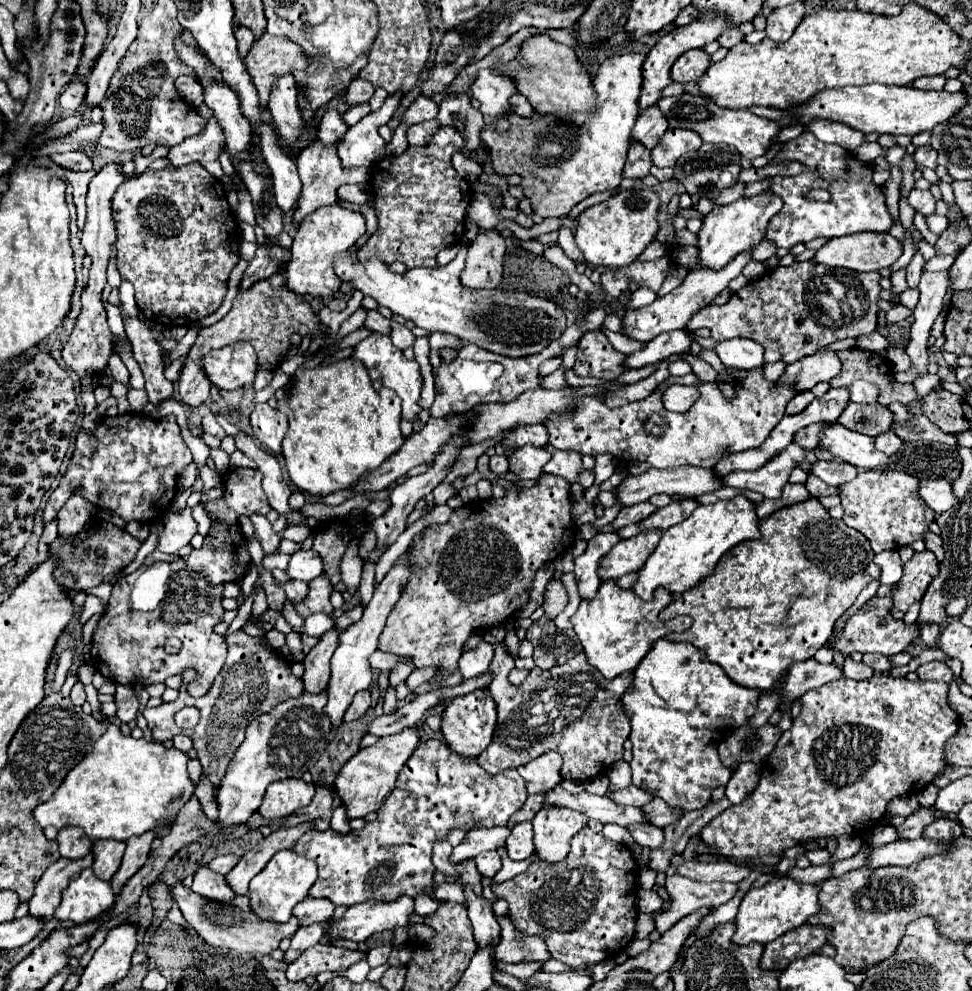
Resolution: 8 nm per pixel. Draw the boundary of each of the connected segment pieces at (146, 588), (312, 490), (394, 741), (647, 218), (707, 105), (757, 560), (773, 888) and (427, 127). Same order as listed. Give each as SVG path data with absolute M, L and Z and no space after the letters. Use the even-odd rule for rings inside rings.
M252 468L230 470L224 498L208 502L208 510L218 518L218 526L210 528L210 540L206 538L200 550L192 550L186 558L170 564L156 562L152 566L140 566L114 584L90 650L98 672L116 684L148 686L164 682L186 668L194 668L197 687L189 694L199 698L208 692L210 682L226 660L226 642L212 632L224 614L222 584L234 578L240 580L250 564L238 516L250 516L252 512L268 514L270 510L260 480L260 472ZM172 636L182 642L182 648L174 654L166 652L166 640Z
M352 358L326 368L298 368L288 396L278 404L290 424L282 442L282 454L292 484L312 496L326 496L338 490L356 488L366 472L376 470L404 446L406 438L400 432L400 402L402 400L396 392L388 388L384 388L380 396L380 392L372 388L368 372L364 372L364 368L360 368L360 364Z
M414 726L404 728L400 734L384 736L374 746L362 748L356 756L352 756L342 766L334 784L336 784L336 794L342 798L342 802L348 808L348 818L362 818L368 812L376 812L384 804L388 794L396 788L400 770L410 760L410 756L418 748L418 744L420 744L418 730Z
M640 188L620 192L608 198L606 202L586 208L578 216L578 226L574 232L576 244L582 250L584 258L594 266L608 268L628 266L630 262L634 262L640 256L640 252L656 238L658 206L660 206L658 194L652 192L650 188Z
M682 94L676 98L660 98L658 106L662 108L662 112L666 114L670 126L674 128L688 128L700 134L700 138L704 142L714 142L714 144L730 144L736 146L738 152L748 158L754 160L762 154L766 154L766 150L772 146L774 138L780 134L780 126L768 118L760 118L756 114L752 114L750 110L728 110L728 108L716 108L716 104L712 104L712 100L704 98L704 96L692 96L692 94Z
M816 498L786 506L760 522L762 536L748 540L726 552L712 576L706 576L696 588L680 594L660 612L660 620L670 620L678 614L692 618L692 626L684 632L666 634L670 642L690 642L704 650L708 660L720 664L724 672L740 686L754 690L772 690L786 678L790 666L798 660L814 658L828 642L834 622L854 604L856 596L874 580L880 578L880 568L874 564L868 538L858 530L848 528L842 520L834 520Z
M778 876L764 884L762 888L750 888L746 896L742 898L738 916L736 916L736 934L732 936L736 944L750 944L760 942L768 944L776 940L778 936L802 926L812 914L818 914L822 910L822 904L818 900L820 894L818 884L804 884L796 882L790 876Z
M436 118L410 126L406 132L408 144L410 146L426 146L432 140L432 136L438 132L438 128L440 128L440 122Z

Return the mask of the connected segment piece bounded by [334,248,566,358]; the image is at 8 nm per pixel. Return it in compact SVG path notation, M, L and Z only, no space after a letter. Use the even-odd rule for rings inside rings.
M350 248L346 254L336 256L334 260L334 268L336 274L344 280L344 282L352 282L356 290L362 290L364 296L372 296L380 306L390 308L394 314L404 316L406 320L412 320L416 326L430 330L430 332L446 332L446 334L454 334L460 340L464 340L466 344L476 344L480 348L486 348L494 354L504 354L504 356L512 356L512 358L520 358L520 356L528 356L528 354L536 354L542 352L550 340L556 340L562 336L562 332L566 330L566 316L562 312L562 308L546 298L538 298L526 292L502 292L502 290L472 290L468 286L464 286L460 282L460 274L465 267L465 259L467 250L463 249L458 252L458 256L442 268L414 268L408 270L406 274L394 274L386 268L384 262L380 260L370 260L370 262L352 262L352 252L354 248Z

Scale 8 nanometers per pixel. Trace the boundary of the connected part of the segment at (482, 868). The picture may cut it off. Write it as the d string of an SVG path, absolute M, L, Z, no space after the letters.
M484 852L484 854L476 856L474 862L478 866L478 872L486 878L492 878L502 868L502 860L500 860L498 852Z

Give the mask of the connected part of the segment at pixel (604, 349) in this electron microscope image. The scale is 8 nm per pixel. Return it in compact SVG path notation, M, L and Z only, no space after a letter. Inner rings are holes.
M594 330L594 332L584 334L582 340L578 342L578 356L576 356L574 372L578 376L616 380L628 370L624 366L626 358L628 354L614 350L608 338L602 332Z

